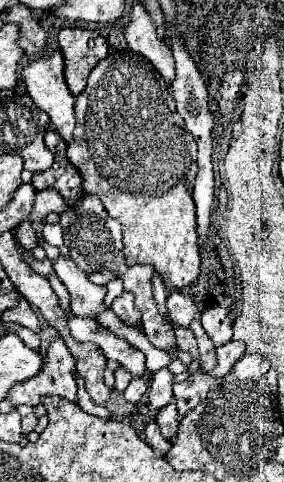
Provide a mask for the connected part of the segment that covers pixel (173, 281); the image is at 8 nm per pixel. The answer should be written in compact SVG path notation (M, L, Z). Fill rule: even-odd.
M75 137L67 145L67 159L77 167L77 171L83 177L83 191L89 195L95 195L101 199L105 211L109 217L117 219L123 229L123 253L127 259L127 265L153 265L155 271L161 275L165 289L169 293L181 291L185 287L191 287L197 283L201 275L201 255L197 245L197 223L195 223L195 203L193 203L193 183L195 181L179 181L175 189L167 189L167 193L159 193L159 197L143 197L143 193L123 193L115 181L107 181L103 173L99 173L99 165L95 165L95 157L91 157L91 145L87 145L87 137Z

